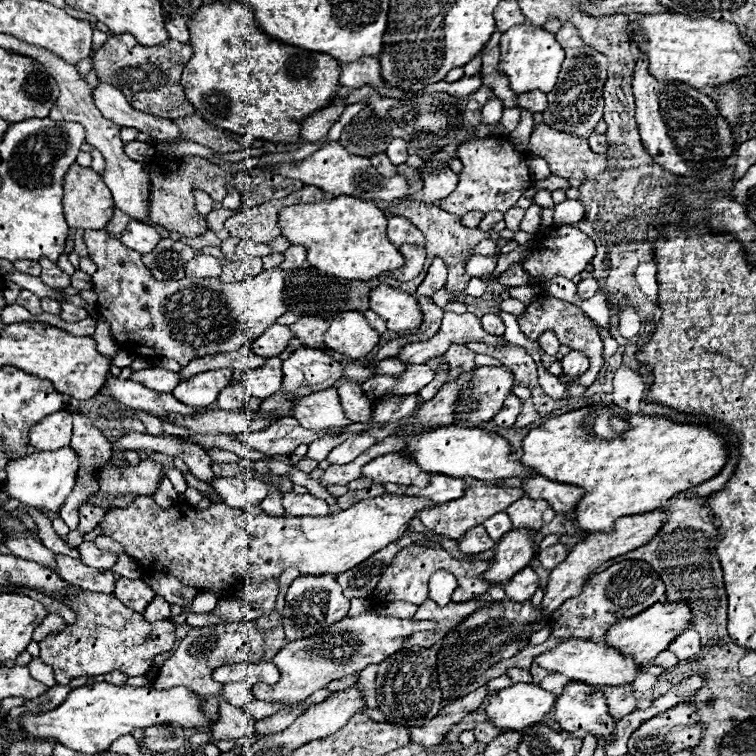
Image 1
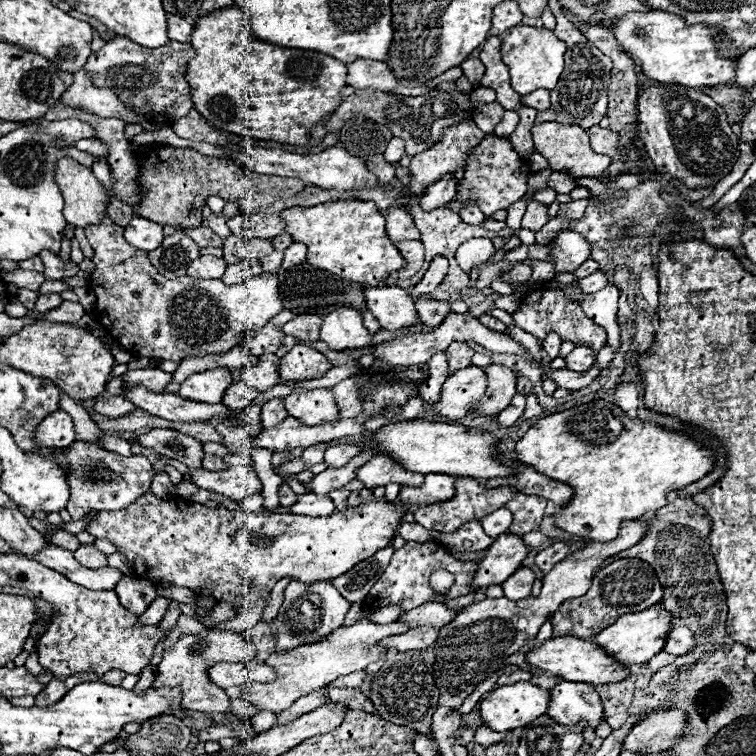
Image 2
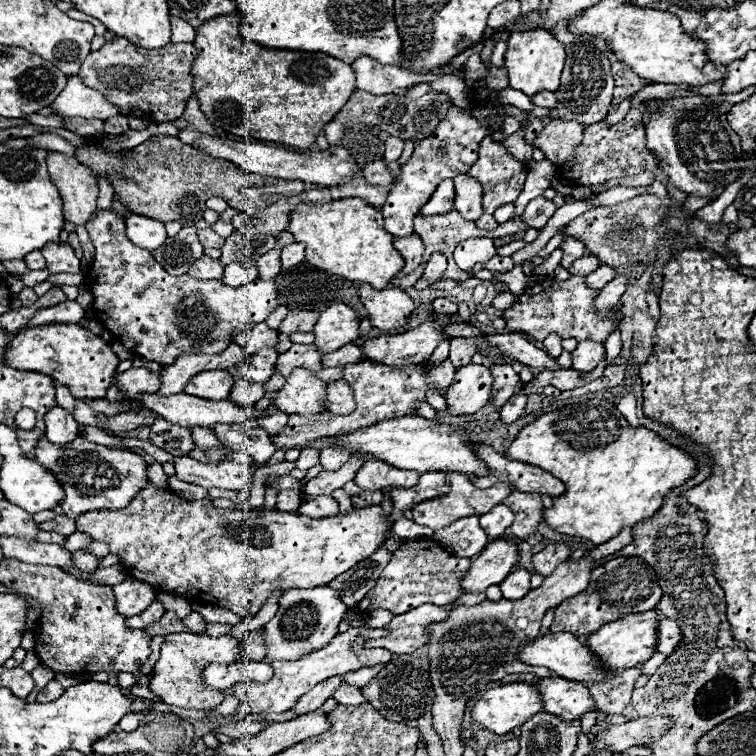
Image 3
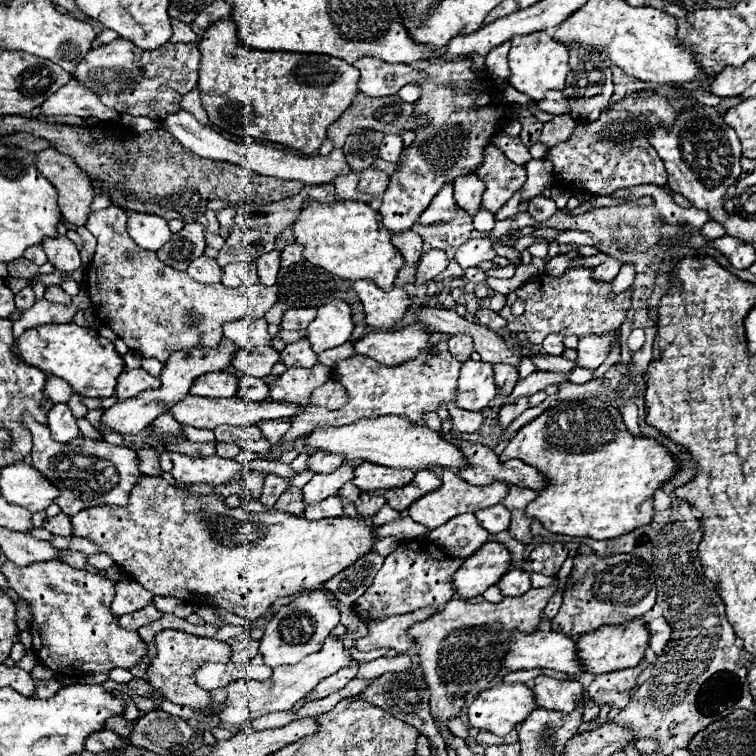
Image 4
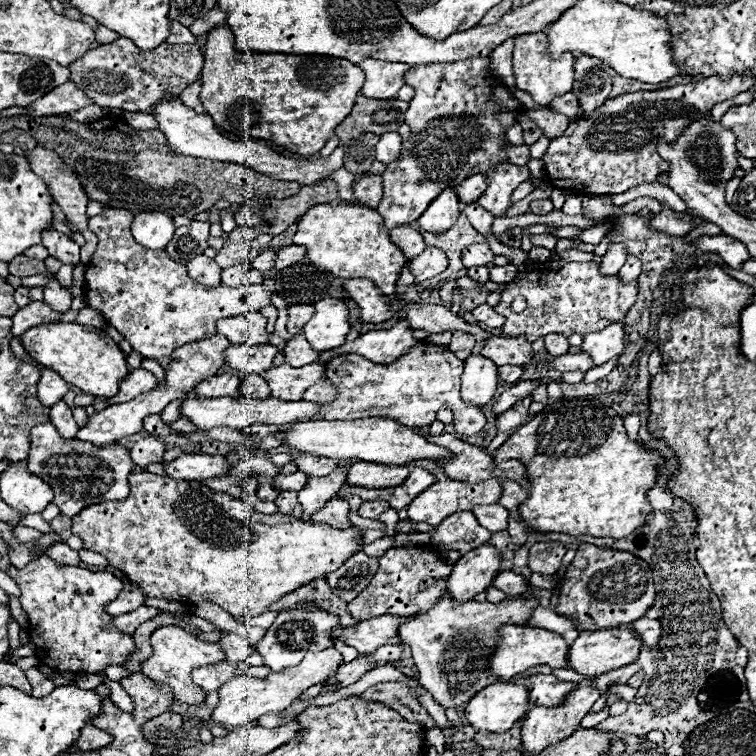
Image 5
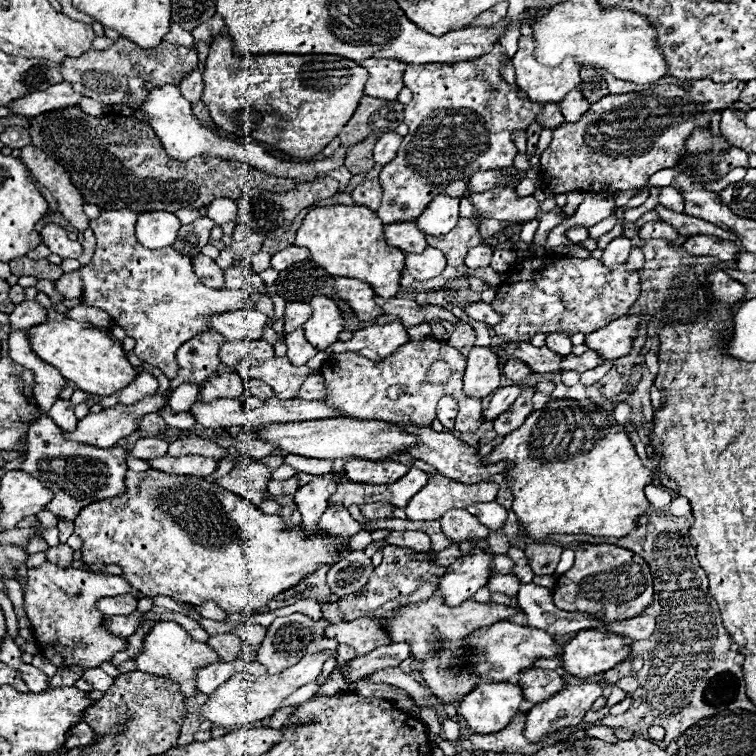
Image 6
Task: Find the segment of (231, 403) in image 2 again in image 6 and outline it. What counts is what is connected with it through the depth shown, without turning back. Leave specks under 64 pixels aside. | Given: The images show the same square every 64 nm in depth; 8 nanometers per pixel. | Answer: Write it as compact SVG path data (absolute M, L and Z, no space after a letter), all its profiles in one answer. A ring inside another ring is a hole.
M246 380L246 394L250 396L258 396L258 398L270 398L272 396L272 388L266 382L260 380Z

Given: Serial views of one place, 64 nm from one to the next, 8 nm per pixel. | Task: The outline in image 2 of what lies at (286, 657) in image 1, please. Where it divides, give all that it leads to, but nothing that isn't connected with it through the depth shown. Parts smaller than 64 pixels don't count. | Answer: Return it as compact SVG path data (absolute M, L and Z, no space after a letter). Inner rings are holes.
M362 618L350 626L336 628L332 634L328 634L326 638L320 638L316 642L308 642L308 644L288 650L284 654L272 654L266 662L268 662L268 666L272 666L278 672L278 678L270 684L258 684L258 682L244 684L244 700L254 702L260 710L280 712L280 710L292 706L298 698L308 696L322 686L328 686L338 676L346 676L346 674L364 670L370 662L382 658L388 652L388 648L378 644L382 638L404 634L410 628L412 626L402 624L402 622L374 624L368 618Z

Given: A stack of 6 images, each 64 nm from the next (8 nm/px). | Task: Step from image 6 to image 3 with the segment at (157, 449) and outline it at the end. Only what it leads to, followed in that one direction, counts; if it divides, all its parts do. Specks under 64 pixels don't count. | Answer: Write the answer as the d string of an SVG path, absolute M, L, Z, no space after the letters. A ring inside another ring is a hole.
M154 462L154 464L150 464L148 466L148 478L150 478L150 482L154 484L154 486L158 486L158 488L168 488L168 476L164 474L164 470L162 470L162 466L158 464L158 462Z

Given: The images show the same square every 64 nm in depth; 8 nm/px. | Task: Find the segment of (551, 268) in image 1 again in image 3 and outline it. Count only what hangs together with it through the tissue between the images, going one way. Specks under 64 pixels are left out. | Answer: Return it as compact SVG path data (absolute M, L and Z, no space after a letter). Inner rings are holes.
M568 236L568 238L562 242L560 248L562 248L562 252L564 252L564 256L562 256L562 266L564 266L564 268L570 268L578 258L582 258L582 256L586 254L584 242L578 240L578 238L574 238L574 236Z

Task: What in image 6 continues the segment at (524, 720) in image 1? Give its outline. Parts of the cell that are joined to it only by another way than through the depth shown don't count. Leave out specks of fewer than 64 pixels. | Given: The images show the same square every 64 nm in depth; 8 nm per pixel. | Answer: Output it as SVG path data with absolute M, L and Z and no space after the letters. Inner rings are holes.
M510 682L480 684L460 702L460 714L476 734L500 732L522 710L522 688Z

